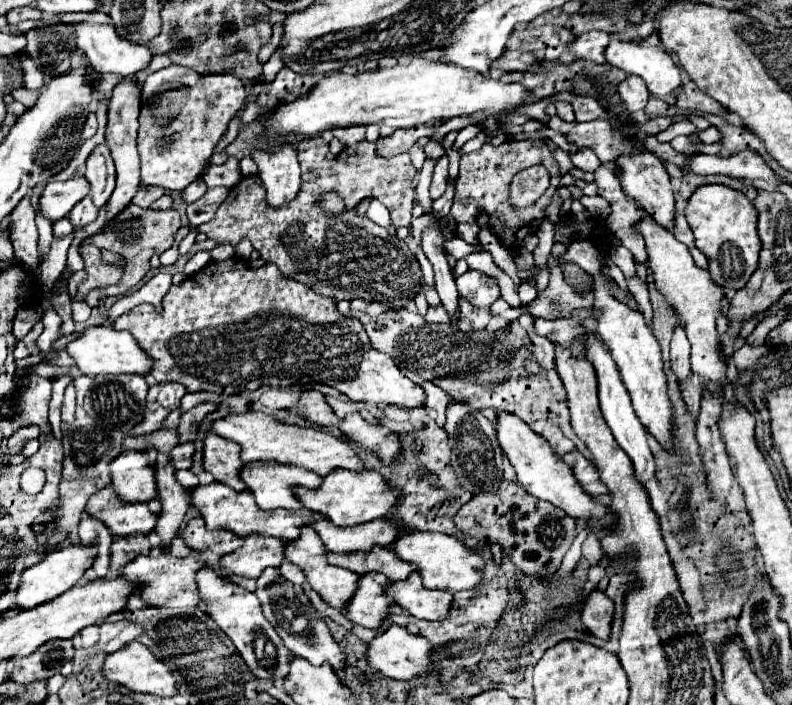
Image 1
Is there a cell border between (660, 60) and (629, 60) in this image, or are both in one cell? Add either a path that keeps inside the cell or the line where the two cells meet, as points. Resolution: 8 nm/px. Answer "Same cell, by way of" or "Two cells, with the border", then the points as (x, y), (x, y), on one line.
Same cell, by way of (644, 61)

